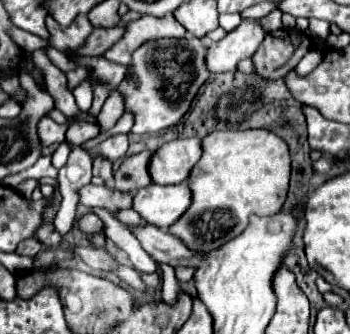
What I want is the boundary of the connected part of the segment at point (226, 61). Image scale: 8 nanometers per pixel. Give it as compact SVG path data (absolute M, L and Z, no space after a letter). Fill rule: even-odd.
M242 21L222 41L210 45L206 53L206 69L210 73L236 71L238 61L252 57L264 37L266 31L256 21Z

